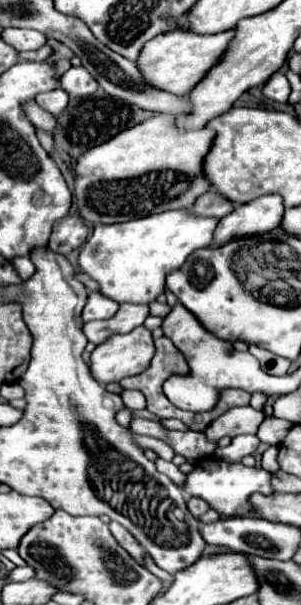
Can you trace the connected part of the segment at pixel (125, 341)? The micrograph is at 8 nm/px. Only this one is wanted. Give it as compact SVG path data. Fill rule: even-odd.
M136 327L126 335L112 335L100 343L90 355L92 377L102 383L118 383L128 375L144 371L154 355L152 333L146 327Z

